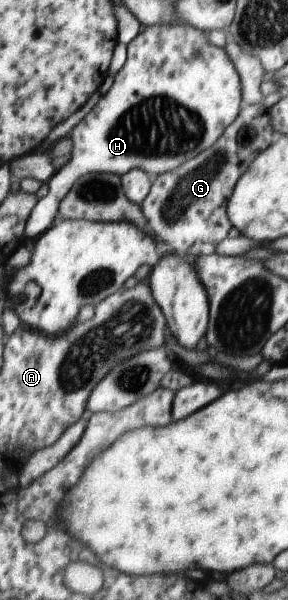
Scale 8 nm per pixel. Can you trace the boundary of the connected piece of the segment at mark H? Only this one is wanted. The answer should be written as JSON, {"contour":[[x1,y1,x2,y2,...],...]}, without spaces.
{"contour":[[186,23,156,24,156,26,145,27,144,30,128,44,128,58,126,64,115,76,111,88,100,98,99,102,91,111,70,130,69,135,74,141,72,158,49,180,47,184,49,188,48,194,38,201,37,206,34,207,32,214,29,216,29,222,25,228,25,239,35,242,39,236,46,234,46,232,54,226,54,223,57,222,60,217,60,203,65,199,66,194,72,190,74,184,76,184,82,176,89,175,90,172,108,172,122,176,134,169,142,169,155,178,164,172,177,170,180,166,183,166,186,160,192,160,193,158,196,158,196,156,201,155,205,150,212,148,214,144,221,140,222,135,225,134,226,128,241,114,243,95,241,73,238,72,237,66,234,64,232,58,230,58,225,47,218,47,208,42,207,33]]}

